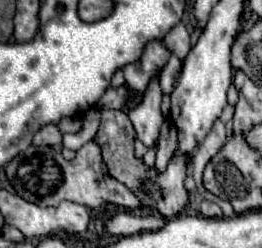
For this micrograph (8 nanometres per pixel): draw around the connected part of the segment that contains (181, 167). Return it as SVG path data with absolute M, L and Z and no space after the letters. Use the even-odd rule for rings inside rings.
M105 111L103 121L101 121L101 129L97 131L93 141L103 149L103 161L107 165L109 175L115 177L117 181L121 181L127 189L131 189L133 195L141 201L143 209L151 209L151 211L159 213L163 219L165 217L171 219L187 207L189 191L185 189L185 177L187 177L187 167L189 167L191 157L187 157L187 155L171 157L165 171L157 171L155 167L147 167L143 163L143 159L135 157L135 131L133 131L129 117L123 111ZM103 123L113 123L113 125L107 125L107 129L105 129Z

